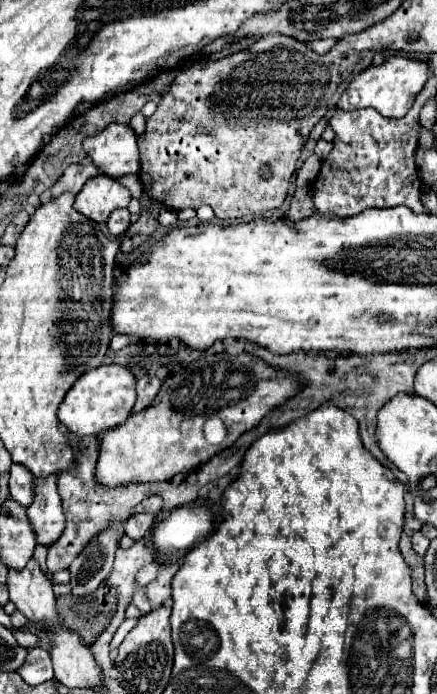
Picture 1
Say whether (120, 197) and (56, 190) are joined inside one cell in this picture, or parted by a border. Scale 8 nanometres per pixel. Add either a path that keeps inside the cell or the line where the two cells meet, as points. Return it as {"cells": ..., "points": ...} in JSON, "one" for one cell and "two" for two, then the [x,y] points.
{"cells":"two","points":[[76,196],[77,193],[79,193],[79,191],[82,191],[83,185],[85,185],[85,183],[89,179],[96,178],[96,176],[100,174]]}

